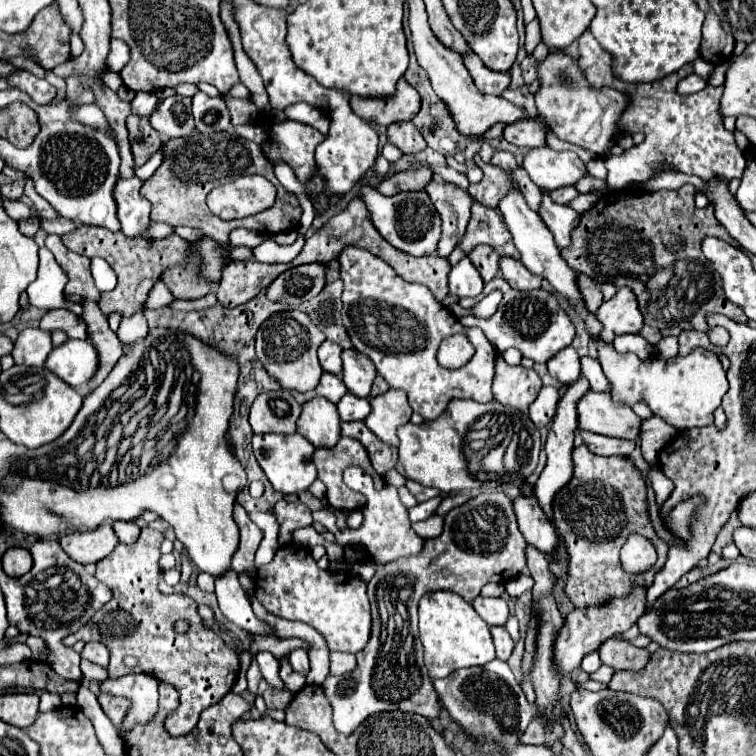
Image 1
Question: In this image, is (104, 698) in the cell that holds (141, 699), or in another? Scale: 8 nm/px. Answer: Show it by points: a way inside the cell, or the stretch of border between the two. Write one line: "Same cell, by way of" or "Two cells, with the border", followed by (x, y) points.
Two cells, with the border (102, 692), (106, 692), (117, 696), (124, 696), (128, 699), (131, 699), (132, 705), (130, 711), (128, 711), (121, 728), (119, 728)

